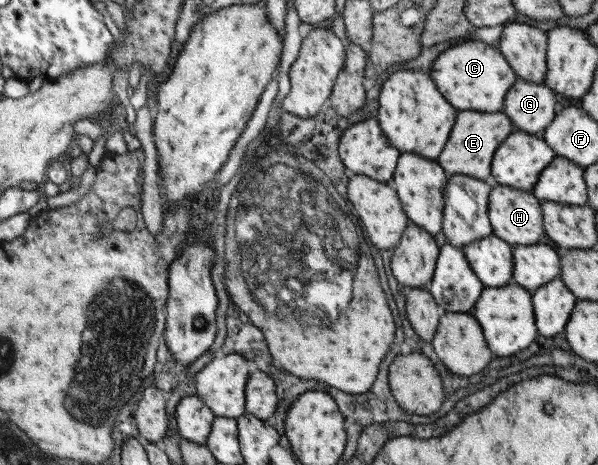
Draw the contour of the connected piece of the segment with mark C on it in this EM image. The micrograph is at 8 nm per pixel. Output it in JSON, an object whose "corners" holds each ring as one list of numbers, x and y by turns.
{"corners":[[465,39,441,52,432,64,432,80,438,92,456,110,476,110,476,112,498,112,504,107,504,97,517,81,517,75,507,64,502,53,480,40]]}

